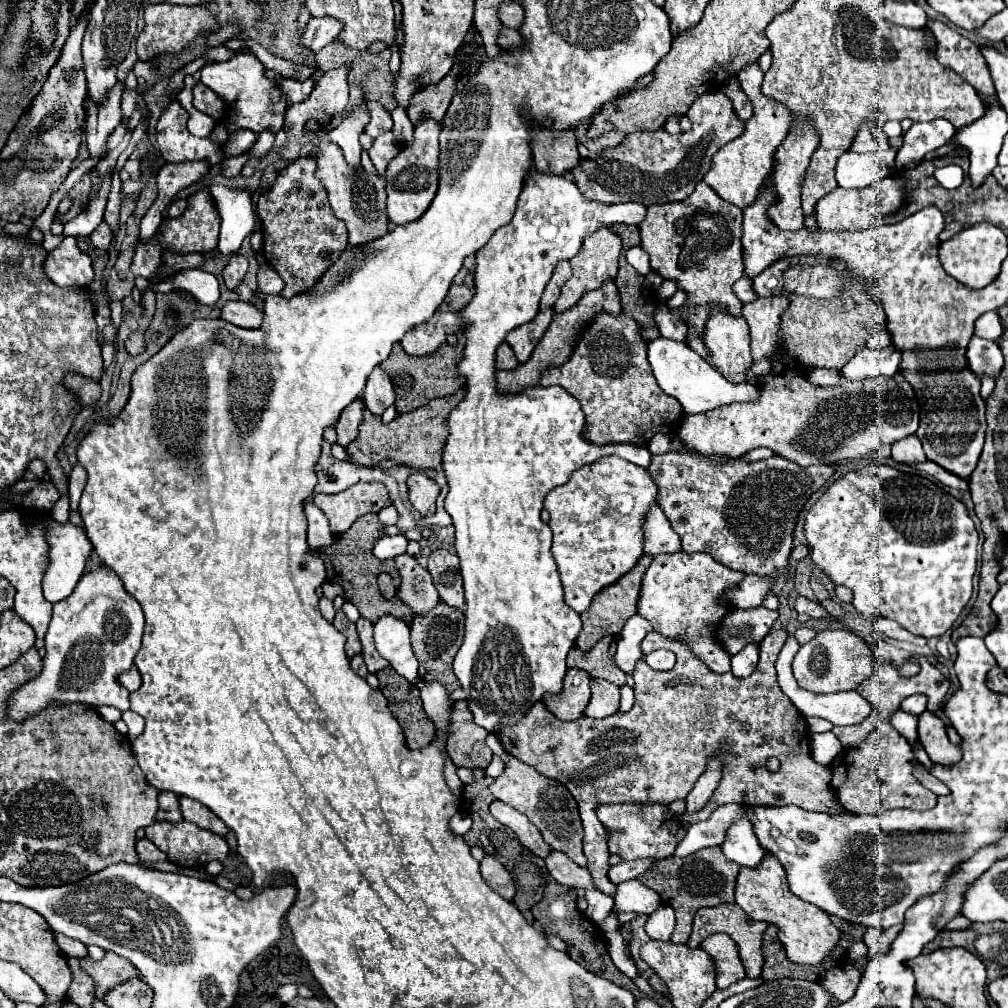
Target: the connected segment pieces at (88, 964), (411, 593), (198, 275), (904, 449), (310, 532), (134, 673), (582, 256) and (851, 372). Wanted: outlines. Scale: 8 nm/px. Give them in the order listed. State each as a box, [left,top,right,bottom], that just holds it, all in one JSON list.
[[81,952,139,1000],[395,554,441,616],[135,270,219,304],[893,434,927,462],[305,498,335,550],[119,666,141,692],[555,228,621,312],[841,346,899,380]]

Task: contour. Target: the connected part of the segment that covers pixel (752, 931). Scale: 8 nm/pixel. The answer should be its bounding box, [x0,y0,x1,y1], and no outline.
[687,904,769,978]

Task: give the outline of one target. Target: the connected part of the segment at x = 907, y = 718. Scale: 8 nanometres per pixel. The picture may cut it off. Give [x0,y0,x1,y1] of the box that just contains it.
[891,710,917,744]

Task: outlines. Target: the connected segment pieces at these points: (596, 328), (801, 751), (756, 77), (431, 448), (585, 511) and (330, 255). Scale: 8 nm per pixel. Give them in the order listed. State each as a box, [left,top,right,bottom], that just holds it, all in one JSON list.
[[539,312,683,446],[495,630,833,896],[703,64,791,208],[345,390,463,468],[545,456,655,612],[257,158,347,298]]

